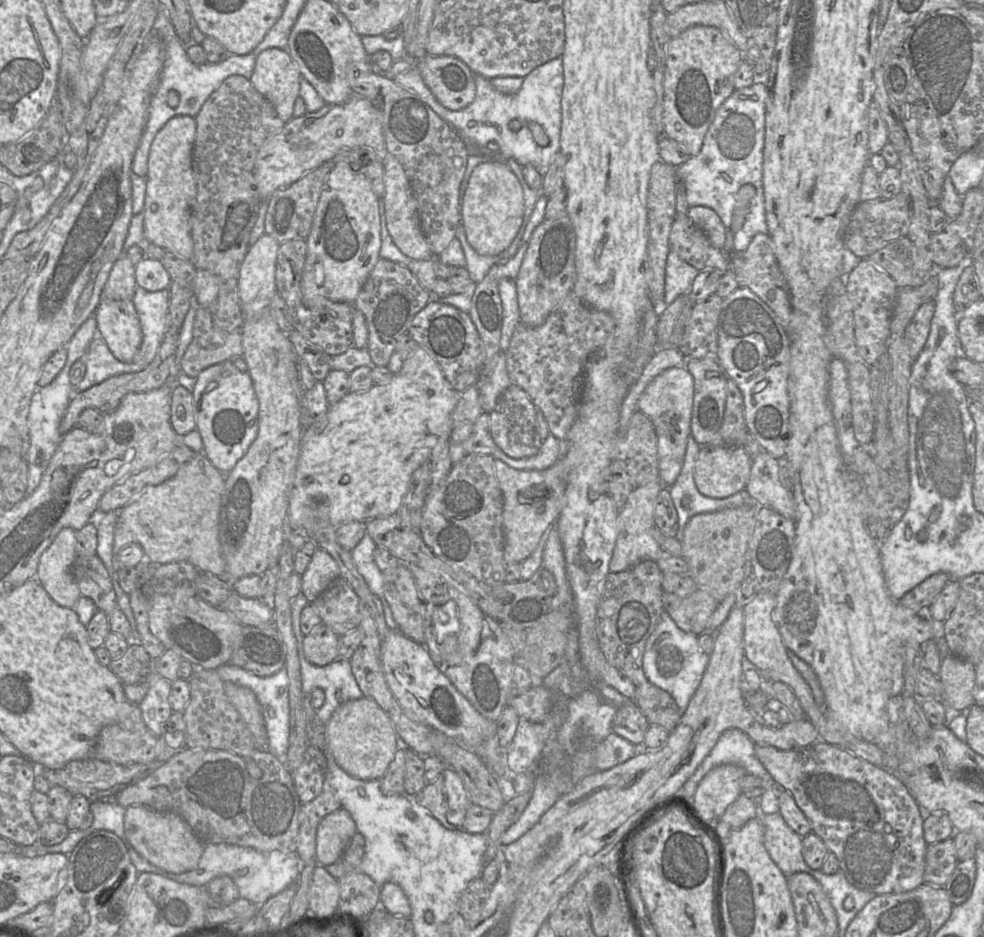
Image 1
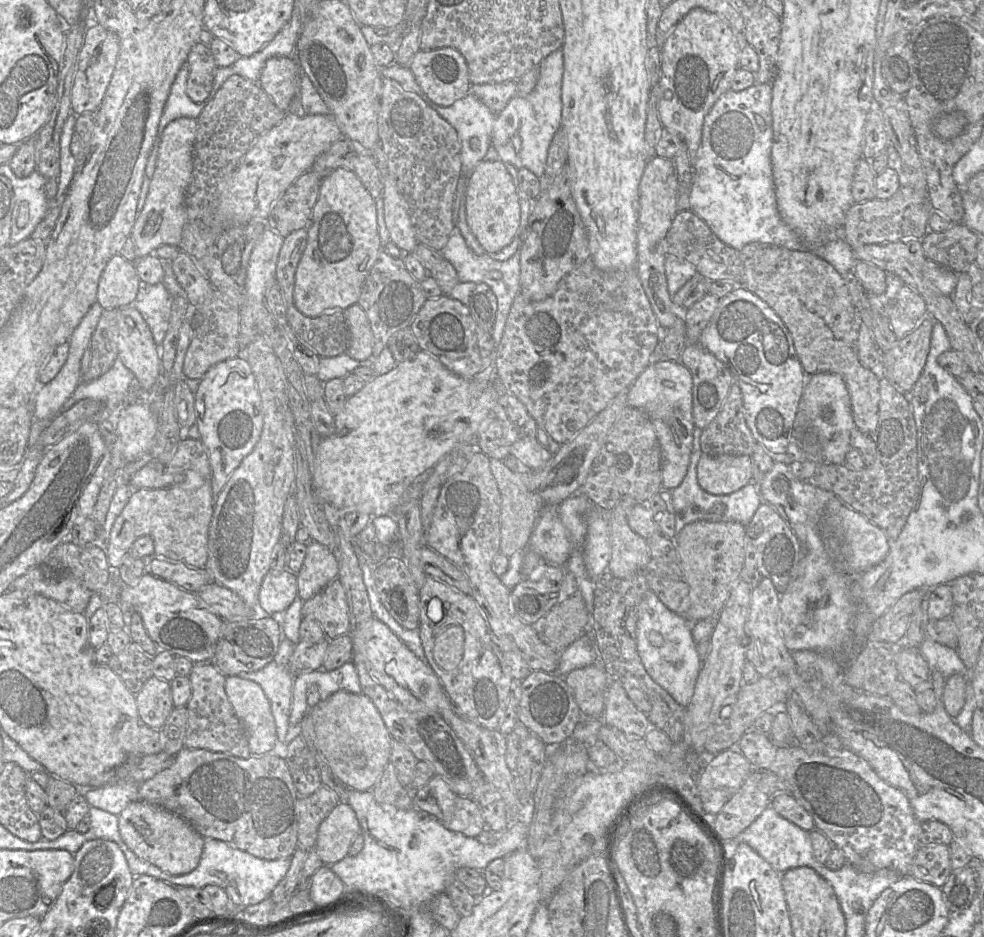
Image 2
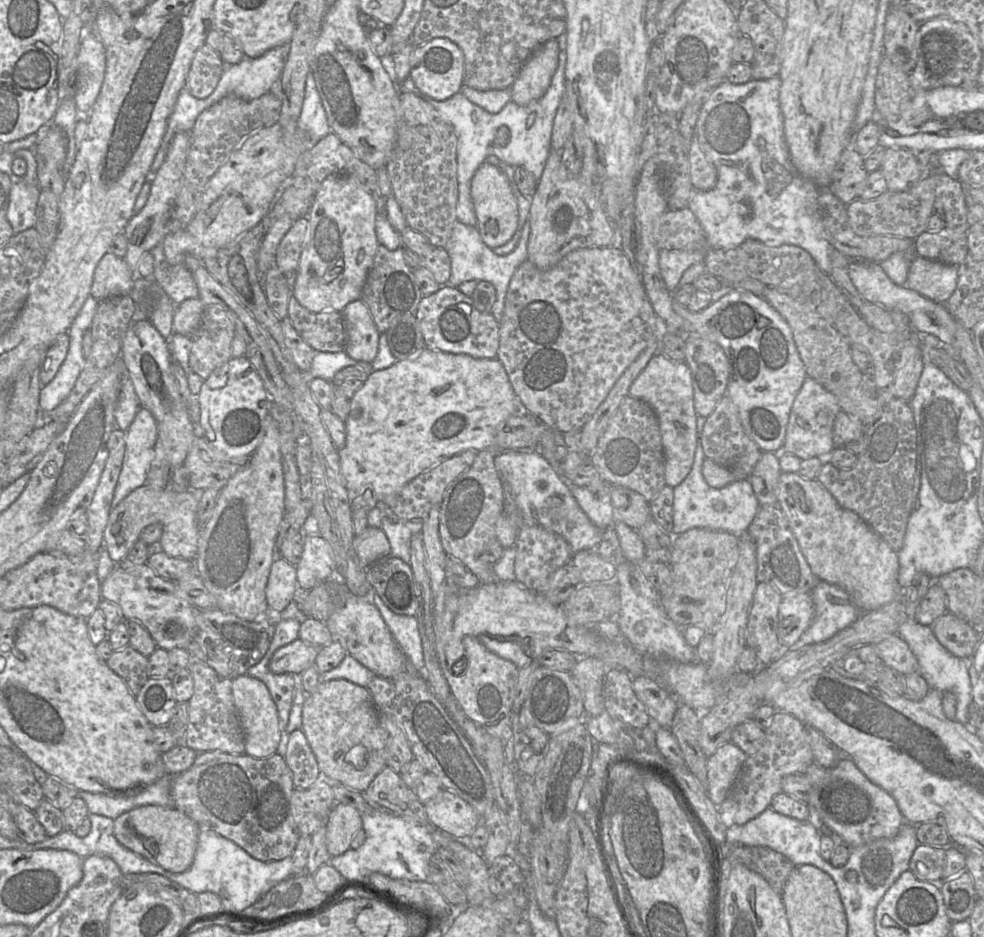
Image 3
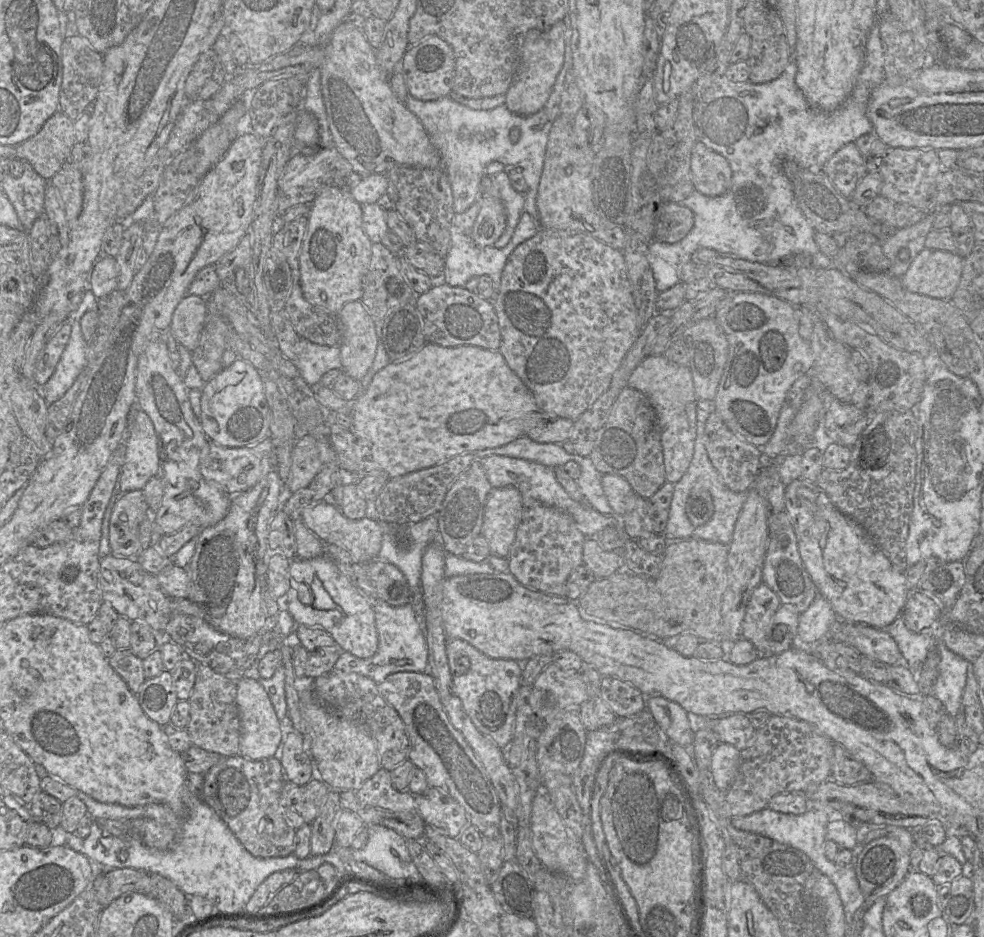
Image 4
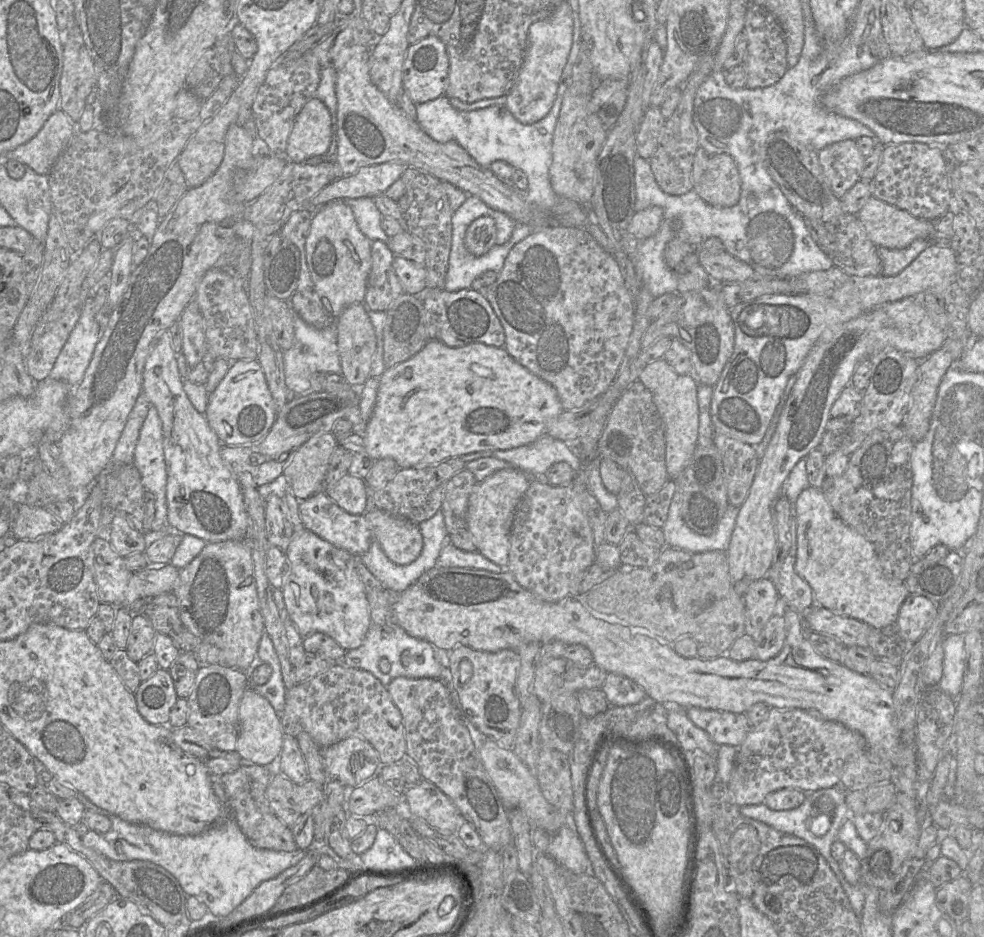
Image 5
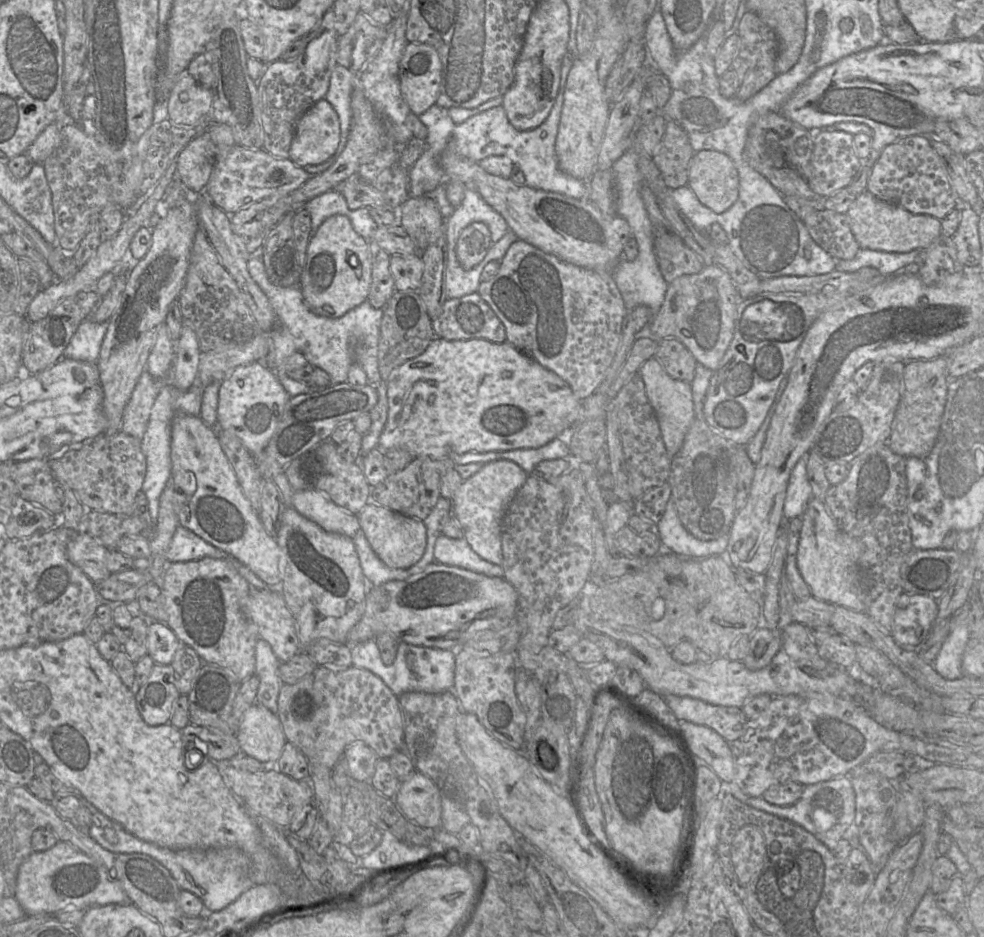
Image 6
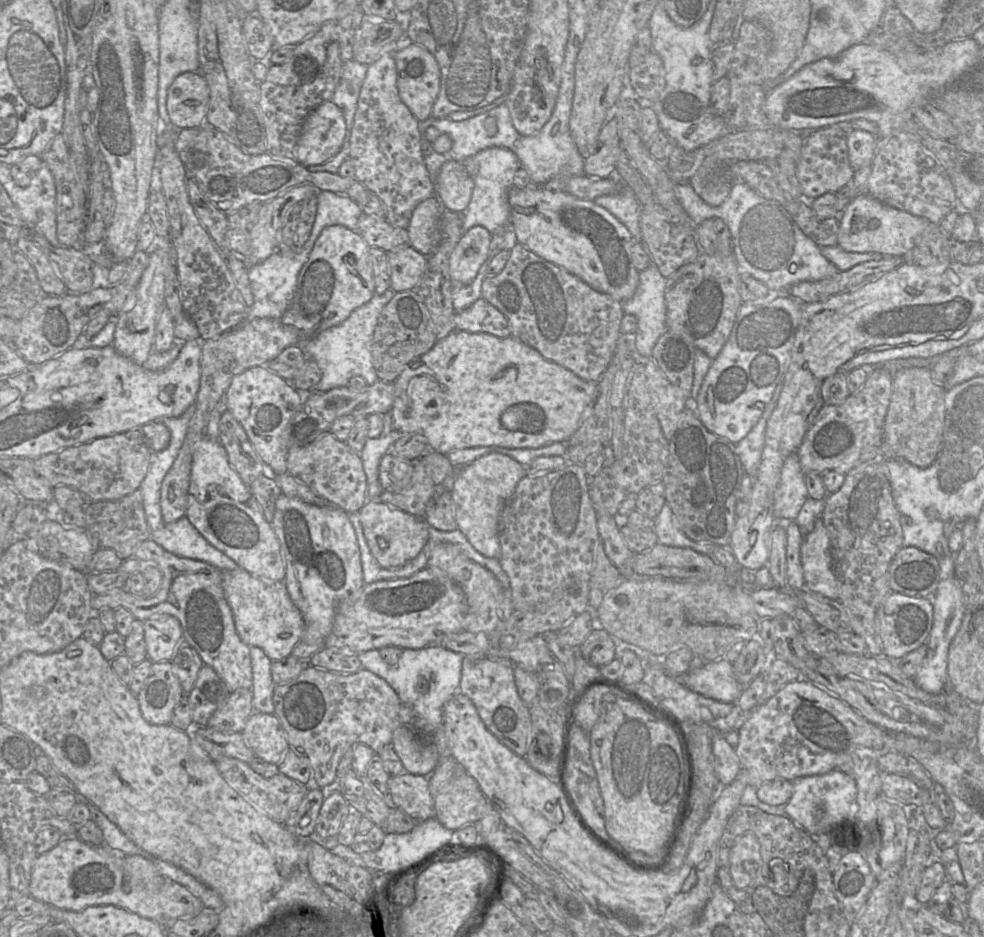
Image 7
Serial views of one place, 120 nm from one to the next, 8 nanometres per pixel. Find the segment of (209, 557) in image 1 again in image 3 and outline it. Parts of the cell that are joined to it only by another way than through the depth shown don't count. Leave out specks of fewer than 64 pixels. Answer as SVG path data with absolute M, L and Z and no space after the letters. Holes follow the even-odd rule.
M147 484L137 488L110 511L103 535L109 557L116 564L120 563L140 538L143 530L151 524L159 523L162 525L159 542L163 552L172 558L195 561L200 536L197 524L198 504L199 492L176 492L168 488L157 490Z

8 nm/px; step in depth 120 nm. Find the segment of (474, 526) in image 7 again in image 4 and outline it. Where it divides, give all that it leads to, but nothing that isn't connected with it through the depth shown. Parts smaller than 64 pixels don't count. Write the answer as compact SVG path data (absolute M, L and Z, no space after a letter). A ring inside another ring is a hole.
M514 486L492 487L485 504L481 528L490 555L502 558L509 556L523 510L521 499L520 491Z

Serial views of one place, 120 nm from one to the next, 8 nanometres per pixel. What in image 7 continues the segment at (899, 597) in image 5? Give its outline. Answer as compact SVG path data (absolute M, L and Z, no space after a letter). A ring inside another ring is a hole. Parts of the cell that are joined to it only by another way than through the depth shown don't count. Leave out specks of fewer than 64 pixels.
M822 518L817 519L812 531L804 535L801 564L806 589L838 599L839 587L832 568L830 539Z

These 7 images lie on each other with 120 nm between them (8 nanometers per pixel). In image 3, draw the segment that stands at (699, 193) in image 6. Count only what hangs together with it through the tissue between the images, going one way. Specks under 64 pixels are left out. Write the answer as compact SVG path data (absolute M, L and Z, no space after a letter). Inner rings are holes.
M696 134L693 136L689 146L689 171L695 190L709 191L716 186L718 179L717 169L705 157Z

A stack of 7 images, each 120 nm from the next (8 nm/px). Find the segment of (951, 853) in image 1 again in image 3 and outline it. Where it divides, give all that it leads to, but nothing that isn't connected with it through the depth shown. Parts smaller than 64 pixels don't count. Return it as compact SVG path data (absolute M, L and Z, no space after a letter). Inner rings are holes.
M919 844L910 860L910 870L920 881L941 883L947 847Z

